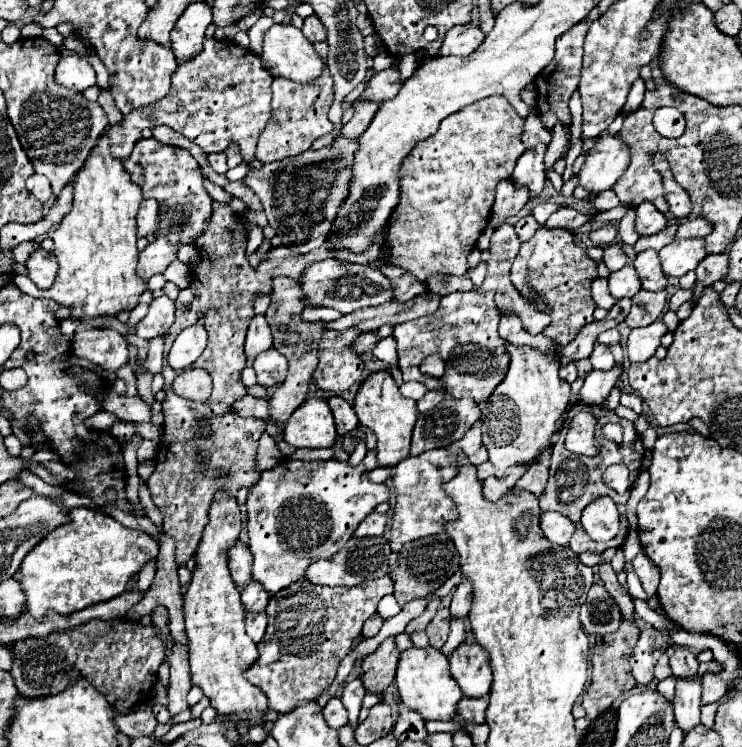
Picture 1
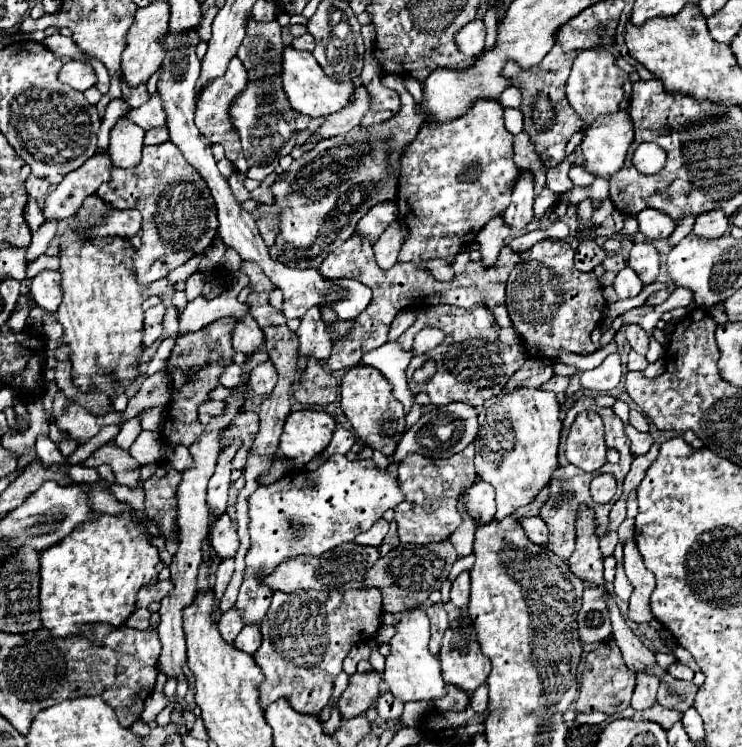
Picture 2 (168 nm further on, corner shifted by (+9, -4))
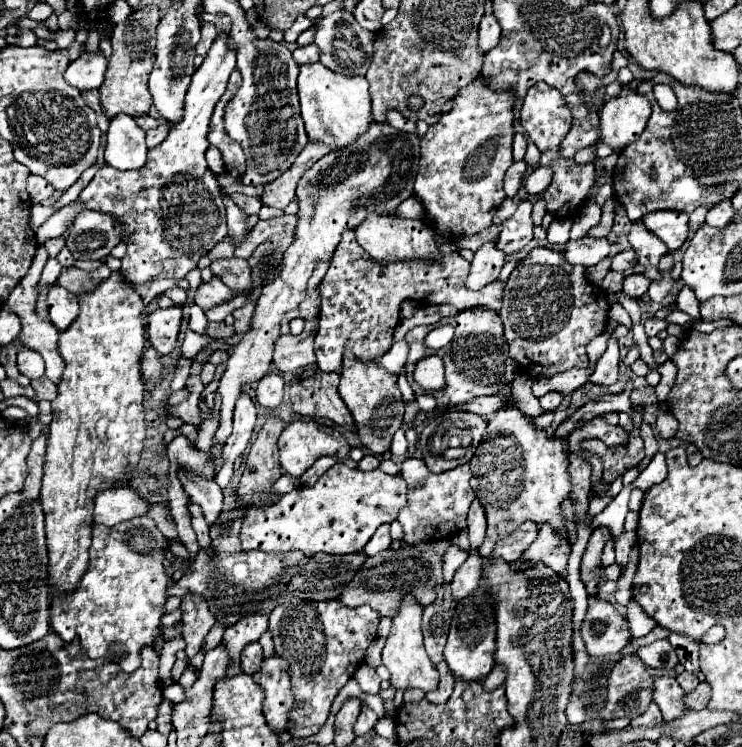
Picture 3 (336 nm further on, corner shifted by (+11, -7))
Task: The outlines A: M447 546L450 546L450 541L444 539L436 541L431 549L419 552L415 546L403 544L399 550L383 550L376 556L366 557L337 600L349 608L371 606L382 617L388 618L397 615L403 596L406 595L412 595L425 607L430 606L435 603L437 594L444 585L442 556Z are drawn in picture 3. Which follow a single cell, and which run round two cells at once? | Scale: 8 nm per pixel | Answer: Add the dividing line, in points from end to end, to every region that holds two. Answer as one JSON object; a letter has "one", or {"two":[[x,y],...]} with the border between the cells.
{"A":"one"}

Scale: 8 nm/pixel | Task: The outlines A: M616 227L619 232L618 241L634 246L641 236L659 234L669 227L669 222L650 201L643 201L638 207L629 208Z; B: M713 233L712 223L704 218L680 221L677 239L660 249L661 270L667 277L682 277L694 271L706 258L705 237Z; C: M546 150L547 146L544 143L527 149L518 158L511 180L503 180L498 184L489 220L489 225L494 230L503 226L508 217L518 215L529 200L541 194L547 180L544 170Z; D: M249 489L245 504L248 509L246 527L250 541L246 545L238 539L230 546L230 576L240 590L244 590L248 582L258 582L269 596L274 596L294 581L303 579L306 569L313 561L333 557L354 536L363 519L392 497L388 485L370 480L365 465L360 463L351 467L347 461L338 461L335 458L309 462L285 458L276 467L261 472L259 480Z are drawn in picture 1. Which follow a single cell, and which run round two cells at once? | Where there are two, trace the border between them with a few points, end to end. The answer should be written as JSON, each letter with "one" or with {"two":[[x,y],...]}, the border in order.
{"A":{"two":[[635,208],[634,226],[635,230],[641,235]]},"B":{"two":[[677,238],[691,236],[702,236],[704,238]]},"C":{"two":[[510,182],[519,187],[523,186],[528,191],[530,199]]},"D":{"two":[[249,544],[248,547],[252,558],[250,568],[251,581]]}}

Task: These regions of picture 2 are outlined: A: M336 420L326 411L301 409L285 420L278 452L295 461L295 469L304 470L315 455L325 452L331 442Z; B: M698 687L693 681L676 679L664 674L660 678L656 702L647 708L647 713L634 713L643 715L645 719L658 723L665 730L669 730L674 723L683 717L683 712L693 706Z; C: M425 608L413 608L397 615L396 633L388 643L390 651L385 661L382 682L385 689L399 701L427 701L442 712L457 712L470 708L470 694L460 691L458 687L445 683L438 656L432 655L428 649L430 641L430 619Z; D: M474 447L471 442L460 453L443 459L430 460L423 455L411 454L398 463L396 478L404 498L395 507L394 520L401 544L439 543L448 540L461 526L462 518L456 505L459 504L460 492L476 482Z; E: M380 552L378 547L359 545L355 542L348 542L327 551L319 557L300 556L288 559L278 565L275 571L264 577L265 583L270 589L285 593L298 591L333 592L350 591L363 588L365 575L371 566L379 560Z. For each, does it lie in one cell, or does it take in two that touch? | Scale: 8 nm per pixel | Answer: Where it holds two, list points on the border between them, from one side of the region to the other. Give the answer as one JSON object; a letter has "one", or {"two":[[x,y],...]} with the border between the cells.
{"A":"one","B":{"two":[[656,702],[658,701],[664,706],[677,710],[681,714]]},"C":{"two":[[446,684],[444,695],[432,704]]},"D":"one","E":"one"}

